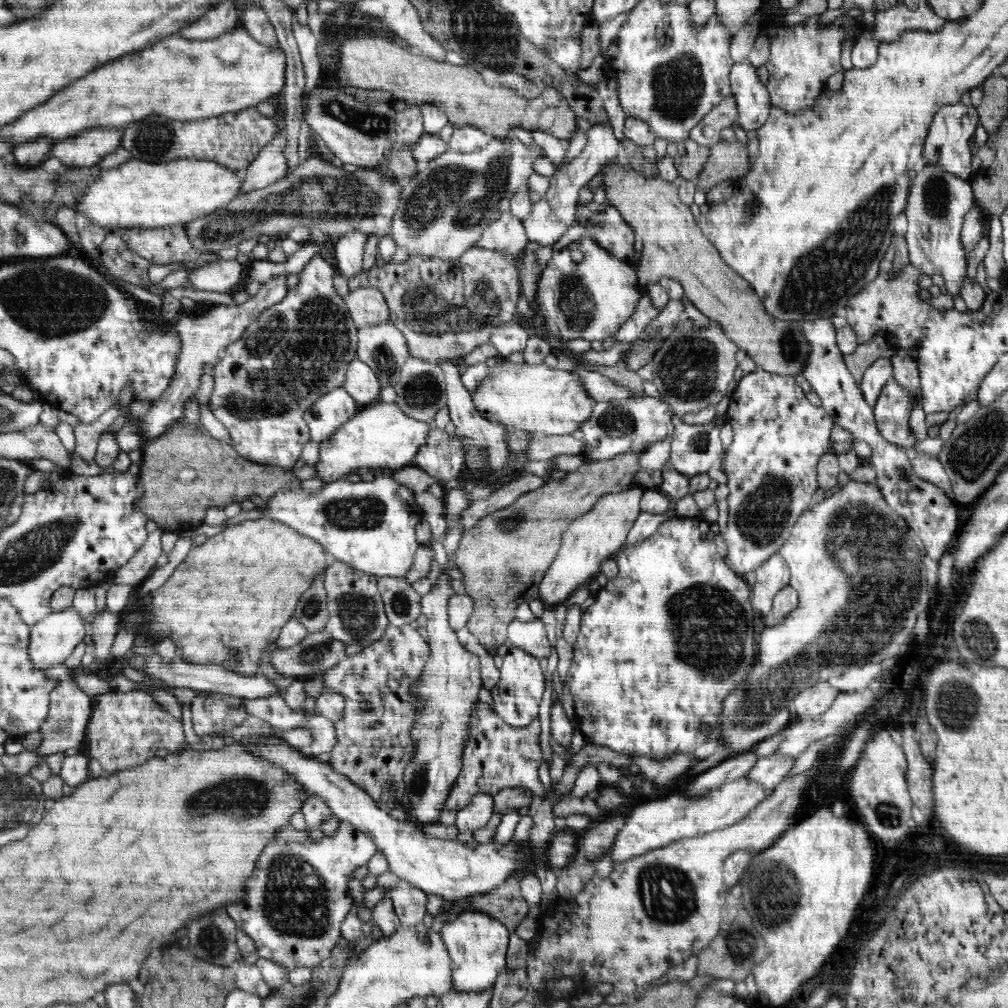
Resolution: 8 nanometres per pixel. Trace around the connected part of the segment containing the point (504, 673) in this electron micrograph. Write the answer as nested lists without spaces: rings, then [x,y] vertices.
[[[504,642],[498,647],[497,655],[502,657],[504,664],[500,669],[498,683],[490,689],[494,701],[493,709],[505,724],[514,728],[526,728],[538,717],[538,707],[546,690],[545,671],[540,667],[538,659],[509,642]]]

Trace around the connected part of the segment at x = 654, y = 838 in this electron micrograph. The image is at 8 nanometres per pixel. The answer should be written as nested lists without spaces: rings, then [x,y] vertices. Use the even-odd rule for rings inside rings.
[[[740,777],[710,789],[701,797],[686,797],[683,791],[676,791],[664,799],[637,805],[627,816],[622,829],[615,836],[614,844],[611,845],[613,862],[618,864],[646,852],[664,848],[670,843],[680,842],[685,838],[698,838],[700,835],[732,826],[744,820],[753,808],[766,800],[769,793],[762,784]]]

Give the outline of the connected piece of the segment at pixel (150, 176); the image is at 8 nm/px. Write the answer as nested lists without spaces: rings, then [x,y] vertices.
[[[196,158],[164,164],[130,159],[116,168],[103,170],[74,210],[92,219],[106,232],[132,227],[182,226],[226,208],[226,204],[241,195],[244,174],[245,171],[235,172],[222,164]]]

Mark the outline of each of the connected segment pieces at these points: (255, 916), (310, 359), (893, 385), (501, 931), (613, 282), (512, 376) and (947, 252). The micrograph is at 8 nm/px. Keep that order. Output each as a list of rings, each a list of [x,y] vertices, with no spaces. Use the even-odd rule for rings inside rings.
[[[344,820],[339,821],[334,836],[324,835],[319,842],[275,842],[278,844],[268,844],[268,848],[264,848],[266,852],[263,851],[256,860],[256,870],[244,882],[248,894],[242,896],[240,902],[228,904],[226,911],[234,919],[237,928],[254,939],[256,950],[262,958],[284,966],[288,973],[298,966],[306,966],[313,970],[338,943],[342,937],[342,921],[356,908],[354,896],[348,889],[348,880],[354,877],[355,869],[367,865],[378,850],[367,834]]]
[[[316,254],[308,264],[299,272],[299,282],[294,289],[290,289],[288,294],[284,297],[284,300],[278,302],[278,304],[273,304],[270,308],[264,309],[258,316],[256,320],[253,320],[241,334],[241,337],[229,344],[222,356],[215,362],[212,374],[214,375],[214,390],[209,398],[209,407],[213,412],[213,415],[223,424],[223,428],[228,431],[229,438],[231,438],[231,444],[238,451],[240,456],[252,461],[253,463],[258,463],[259,465],[270,465],[279,466],[286,471],[290,471],[296,460],[300,458],[302,454],[302,448],[304,444],[311,440],[310,431],[306,421],[304,420],[304,412],[319,400],[323,395],[328,394],[336,388],[342,387],[348,368],[348,363],[357,358],[357,326],[353,321],[353,318],[348,313],[347,304],[343,301],[343,298],[336,293],[334,285],[332,285],[332,278],[334,277],[335,271],[326,260],[322,258],[322,254]]]
[[[889,379],[885,385],[873,406],[878,430],[890,444],[912,453],[917,441],[908,425],[908,418],[916,401],[895,379]]]
[[[466,911],[446,922],[439,931],[452,959],[452,990],[480,992],[490,989],[496,976],[506,970],[506,952],[511,931],[506,925],[480,911]]]
[[[587,234],[586,236],[582,237],[580,240],[576,240],[574,243],[570,244],[569,246],[566,246],[563,250],[560,250],[559,252],[554,253],[552,256],[552,259],[548,263],[548,265],[542,269],[542,278],[540,278],[540,282],[538,282],[538,296],[536,296],[536,301],[538,301],[538,311],[540,319],[536,317],[536,310],[535,314],[533,315],[532,318],[532,326],[534,326],[534,330],[536,333],[536,330],[538,328],[541,328],[541,319],[542,319],[542,324],[549,333],[542,333],[538,334],[542,336],[542,338],[547,338],[548,335],[551,335],[554,333],[556,337],[562,337],[562,339],[566,340],[574,340],[575,338],[582,338],[584,340],[588,340],[590,342],[592,341],[599,341],[600,339],[604,339],[608,336],[614,336],[616,335],[616,332],[618,332],[620,326],[622,326],[622,323],[624,323],[628,317],[634,313],[635,307],[638,304],[638,300],[640,299],[639,296],[639,282],[636,276],[636,264],[630,264],[626,263],[624,261],[620,261],[608,251],[598,247],[596,243],[594,243],[594,239]]]
[[[502,359],[491,368],[473,396],[476,411],[490,422],[530,434],[567,435],[581,428],[594,412],[594,400],[582,385],[580,377],[570,371],[571,365],[550,368],[545,363],[512,363]]]
[[[926,164],[917,172],[914,185],[910,187],[905,208],[908,226],[905,241],[909,250],[909,262],[923,275],[939,274],[944,279],[944,293],[932,297],[933,308],[945,312],[960,304],[960,288],[966,280],[969,254],[962,243],[962,224],[975,196],[970,182],[942,170],[937,164]]]

